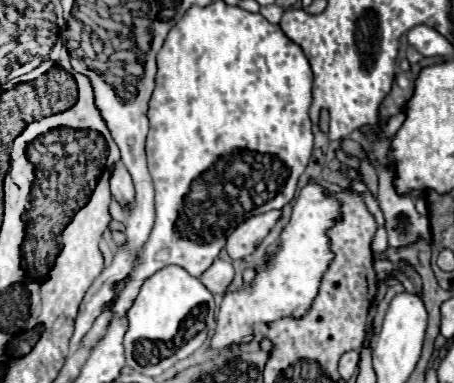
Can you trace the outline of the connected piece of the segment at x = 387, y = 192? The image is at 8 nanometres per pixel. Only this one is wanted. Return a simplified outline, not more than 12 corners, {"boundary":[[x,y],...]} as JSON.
{"boundary":[[379,165],[377,203],[389,245],[431,243],[427,217],[411,197],[397,195],[393,169]]}

